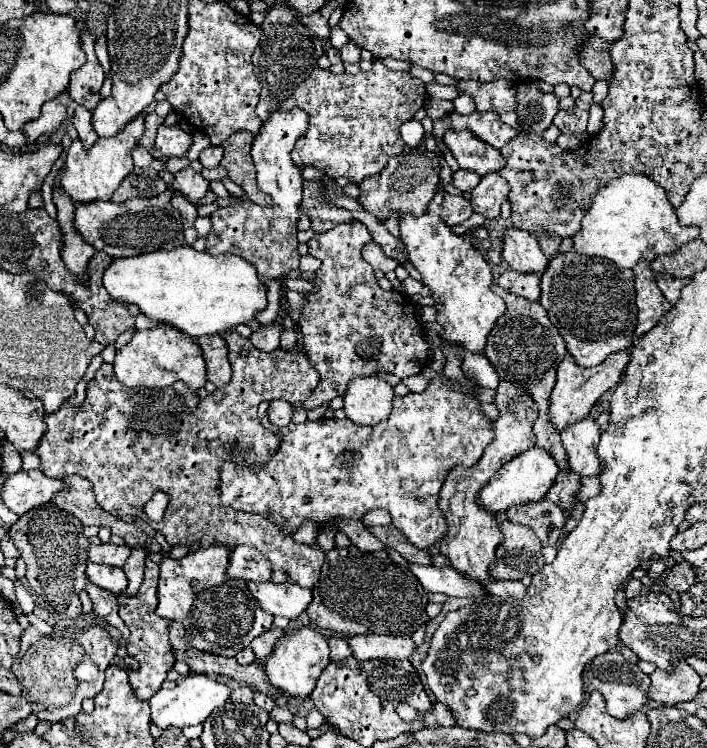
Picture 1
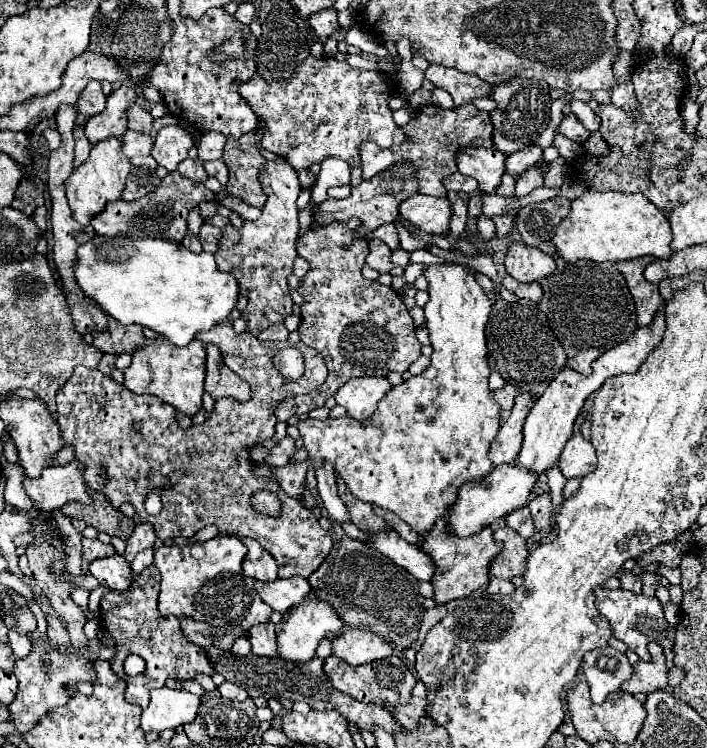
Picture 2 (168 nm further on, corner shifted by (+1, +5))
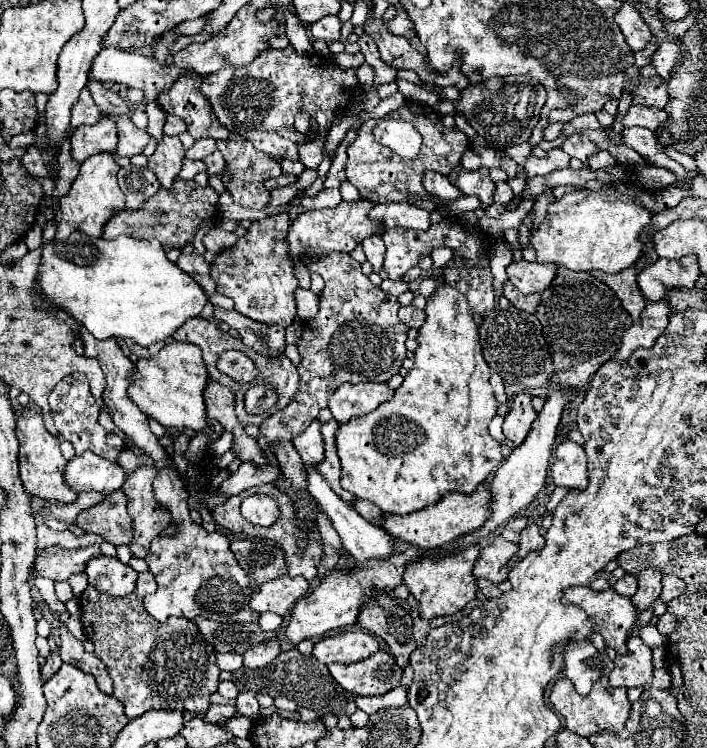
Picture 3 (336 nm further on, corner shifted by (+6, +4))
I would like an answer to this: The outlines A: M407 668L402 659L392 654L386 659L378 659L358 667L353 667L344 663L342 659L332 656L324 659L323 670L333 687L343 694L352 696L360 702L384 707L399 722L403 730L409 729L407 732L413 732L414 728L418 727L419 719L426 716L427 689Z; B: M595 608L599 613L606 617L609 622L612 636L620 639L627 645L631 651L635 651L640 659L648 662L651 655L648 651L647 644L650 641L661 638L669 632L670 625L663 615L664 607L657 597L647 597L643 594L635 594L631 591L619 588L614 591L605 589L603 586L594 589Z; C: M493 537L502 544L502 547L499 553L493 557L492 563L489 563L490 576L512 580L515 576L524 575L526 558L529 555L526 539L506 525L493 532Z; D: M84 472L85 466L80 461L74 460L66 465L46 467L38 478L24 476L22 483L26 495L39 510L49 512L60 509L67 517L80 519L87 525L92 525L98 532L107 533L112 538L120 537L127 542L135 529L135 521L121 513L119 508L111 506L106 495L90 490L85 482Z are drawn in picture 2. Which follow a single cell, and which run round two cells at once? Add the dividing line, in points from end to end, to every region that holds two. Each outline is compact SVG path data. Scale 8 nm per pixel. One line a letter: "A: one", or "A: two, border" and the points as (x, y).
A: two, border (417, 680), (406, 702), (390, 703), (384, 707)
B: one
C: one
D: two, border (90, 490), (89, 494), (92, 501), (89, 504), (80, 501), (70, 501), (59, 508)

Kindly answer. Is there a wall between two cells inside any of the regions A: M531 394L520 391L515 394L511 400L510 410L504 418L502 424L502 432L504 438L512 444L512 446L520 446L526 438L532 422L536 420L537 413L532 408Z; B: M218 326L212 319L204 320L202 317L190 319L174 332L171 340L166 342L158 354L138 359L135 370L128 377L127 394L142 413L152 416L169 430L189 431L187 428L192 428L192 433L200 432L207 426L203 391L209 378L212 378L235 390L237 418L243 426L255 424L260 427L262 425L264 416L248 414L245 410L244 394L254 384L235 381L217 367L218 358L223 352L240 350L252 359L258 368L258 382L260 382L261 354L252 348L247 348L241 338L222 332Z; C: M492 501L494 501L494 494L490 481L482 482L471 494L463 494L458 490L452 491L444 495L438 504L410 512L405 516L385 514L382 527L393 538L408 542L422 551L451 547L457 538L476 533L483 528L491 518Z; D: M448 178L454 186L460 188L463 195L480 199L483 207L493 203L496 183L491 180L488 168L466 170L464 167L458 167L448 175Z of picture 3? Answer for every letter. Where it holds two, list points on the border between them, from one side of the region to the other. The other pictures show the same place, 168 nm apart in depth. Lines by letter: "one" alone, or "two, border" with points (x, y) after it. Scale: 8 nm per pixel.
A: one
B: two, border (171, 340), (194, 343), (200, 349), (201, 358), (209, 377)
C: one
D: one

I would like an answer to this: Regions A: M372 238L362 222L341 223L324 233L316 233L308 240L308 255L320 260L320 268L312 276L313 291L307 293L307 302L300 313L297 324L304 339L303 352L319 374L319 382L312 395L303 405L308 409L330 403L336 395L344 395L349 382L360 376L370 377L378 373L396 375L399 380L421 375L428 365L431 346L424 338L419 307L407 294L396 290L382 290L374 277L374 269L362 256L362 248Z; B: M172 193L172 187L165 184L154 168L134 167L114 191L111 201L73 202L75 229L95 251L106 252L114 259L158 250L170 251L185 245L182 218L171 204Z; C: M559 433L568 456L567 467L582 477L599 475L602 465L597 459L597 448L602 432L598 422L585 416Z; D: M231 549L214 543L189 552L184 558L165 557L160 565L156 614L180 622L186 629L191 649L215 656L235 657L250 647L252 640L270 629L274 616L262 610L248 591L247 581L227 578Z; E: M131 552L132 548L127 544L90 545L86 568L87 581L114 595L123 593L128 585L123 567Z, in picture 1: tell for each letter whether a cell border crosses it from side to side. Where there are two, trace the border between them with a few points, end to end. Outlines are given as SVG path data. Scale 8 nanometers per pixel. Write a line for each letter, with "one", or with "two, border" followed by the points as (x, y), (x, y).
A: one
B: two, border (169, 187), (151, 197), (128, 198), (119, 203), (111, 201)
C: one
D: one
E: two, border (89, 561), (106, 564), (122, 568)

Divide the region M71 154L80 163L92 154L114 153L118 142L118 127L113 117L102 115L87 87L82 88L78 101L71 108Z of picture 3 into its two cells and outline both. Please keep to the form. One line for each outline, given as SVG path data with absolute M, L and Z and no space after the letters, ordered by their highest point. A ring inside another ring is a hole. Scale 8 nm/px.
M82 88L78 101L71 108L71 130L82 127L83 125L94 124L100 121L100 118L102 118L102 114L99 108L96 107L88 88Z
M102 115L100 121L94 124L73 129L72 135L69 136L72 158L82 165L92 154L114 153L118 142L117 132L114 118L107 115Z

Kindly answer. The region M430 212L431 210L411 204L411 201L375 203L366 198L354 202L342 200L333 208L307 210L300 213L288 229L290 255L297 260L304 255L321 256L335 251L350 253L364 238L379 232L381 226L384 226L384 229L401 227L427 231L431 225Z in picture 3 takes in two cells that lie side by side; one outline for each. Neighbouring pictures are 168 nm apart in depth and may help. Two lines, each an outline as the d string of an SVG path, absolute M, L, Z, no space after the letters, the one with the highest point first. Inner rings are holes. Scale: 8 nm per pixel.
M360 198L354 202L342 200L333 208L319 208L300 213L296 220L291 222L288 229L287 242L290 247L290 255L294 260L305 256L321 256L329 252L352 252L362 243L364 238L379 232L383 226L383 220L373 219L369 216L375 202Z
M409 202L375 203L369 216L383 220L384 229L395 227L427 231L430 228L430 212Z

